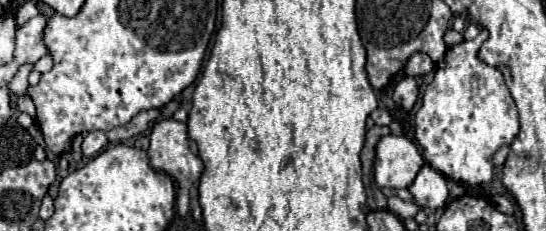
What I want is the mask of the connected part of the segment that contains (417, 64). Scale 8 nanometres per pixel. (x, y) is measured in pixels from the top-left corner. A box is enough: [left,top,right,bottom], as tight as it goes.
[405,52,435,76]

